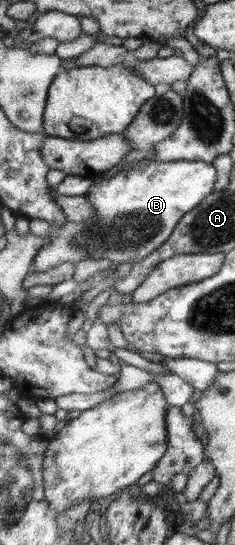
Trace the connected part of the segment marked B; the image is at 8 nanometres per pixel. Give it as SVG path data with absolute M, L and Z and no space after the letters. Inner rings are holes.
M147 160L139 168L119 172L110 180L92 185L86 198L96 210L93 219L83 223L68 220L63 227L40 219L30 220L30 232L46 240L34 259L31 273L46 272L67 262L76 265L83 258L111 261L113 267L135 264L160 249L181 219L211 196L217 182L218 167L213 163Z

